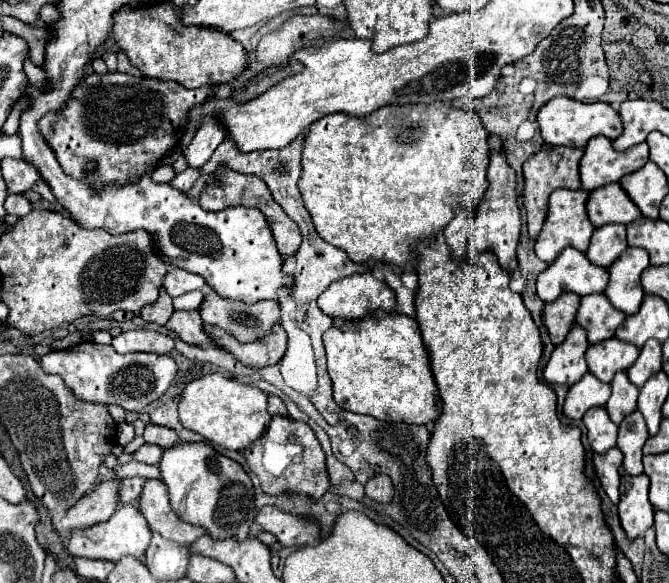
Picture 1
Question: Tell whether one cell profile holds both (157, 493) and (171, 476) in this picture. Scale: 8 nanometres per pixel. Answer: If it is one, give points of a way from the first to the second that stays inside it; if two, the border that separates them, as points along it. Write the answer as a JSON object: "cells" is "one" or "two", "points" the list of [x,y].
{"cells":"two","points":[[161,479],[168,487],[170,504],[176,511],[176,514],[188,524],[195,524],[205,528],[208,531],[208,535]]}

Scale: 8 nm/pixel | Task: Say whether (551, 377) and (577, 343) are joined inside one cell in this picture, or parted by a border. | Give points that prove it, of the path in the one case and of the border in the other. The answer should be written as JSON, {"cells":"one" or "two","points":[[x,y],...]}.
{"cells":"one","points":[[554,371]]}

